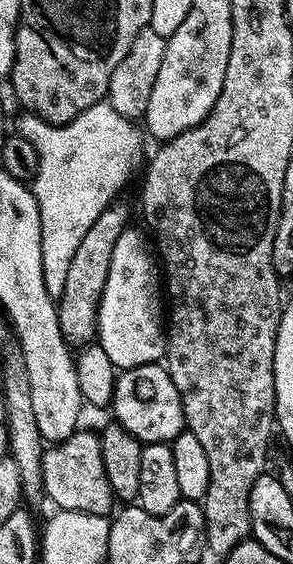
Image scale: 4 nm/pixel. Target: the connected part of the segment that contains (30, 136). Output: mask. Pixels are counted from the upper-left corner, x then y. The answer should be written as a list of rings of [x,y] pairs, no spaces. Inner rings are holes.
[[[106,100],[92,104],[92,108],[80,112],[65,124],[47,124],[32,112],[22,112],[19,115],[17,137],[28,140],[38,157],[38,170],[32,179],[32,189],[38,202],[42,233],[40,264],[44,272],[44,288],[50,298],[58,300],[64,292],[68,266],[80,240],[96,222],[96,218],[119,197],[118,189],[129,180],[130,173],[134,170],[134,157],[138,154],[138,130],[134,127],[137,125],[131,119],[120,116]]]

